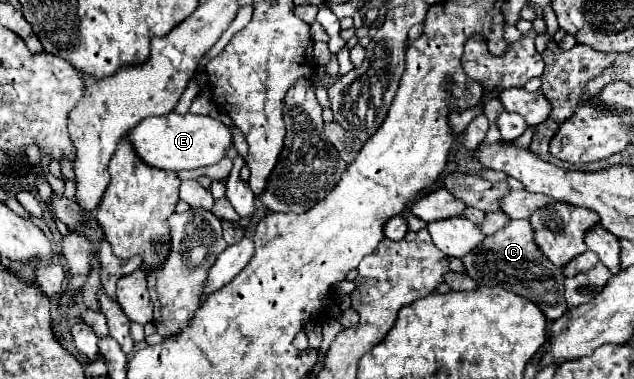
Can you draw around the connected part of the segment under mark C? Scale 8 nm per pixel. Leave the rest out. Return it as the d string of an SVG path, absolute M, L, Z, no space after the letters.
M528 219L510 221L502 231L486 237L476 251L470 251L462 259L466 273L482 287L504 287L516 295L532 301L546 319L554 321L566 313L564 303L564 275L562 271L542 255L542 249L534 243L534 229Z

